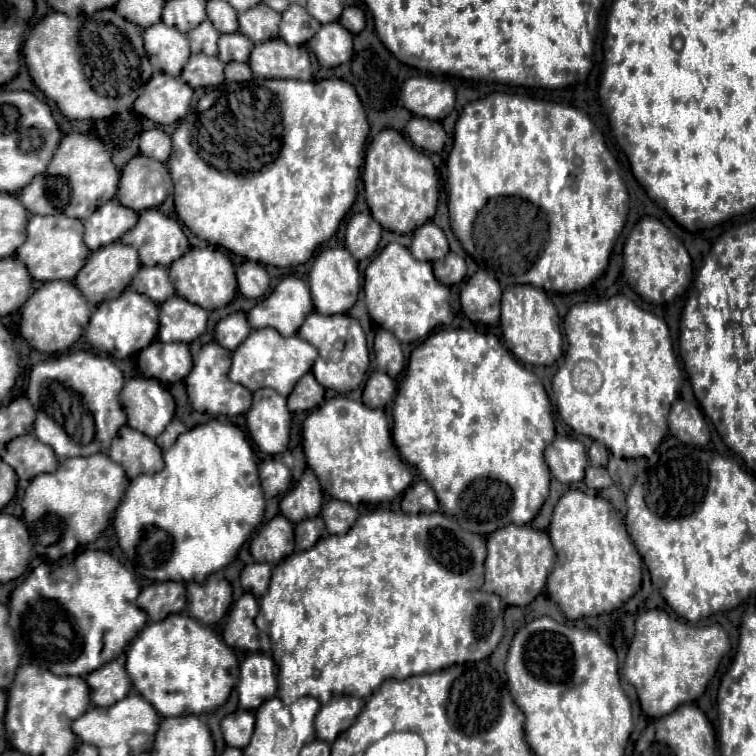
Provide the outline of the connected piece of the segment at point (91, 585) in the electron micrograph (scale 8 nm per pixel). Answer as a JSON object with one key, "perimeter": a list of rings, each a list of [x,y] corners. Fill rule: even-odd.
{"perimeter":[[[83,550],[69,564],[44,562],[33,568],[24,581],[13,590],[9,600],[9,612],[11,612],[9,624],[17,636],[23,662],[35,662],[37,666],[47,668],[53,674],[69,674],[85,678],[89,672],[101,668],[101,664],[115,660],[121,652],[124,652],[129,640],[133,640],[133,636],[137,636],[137,632],[147,622],[145,612],[141,612],[141,608],[137,608],[135,604],[139,590],[141,588],[135,580],[133,571],[103,550]]]}

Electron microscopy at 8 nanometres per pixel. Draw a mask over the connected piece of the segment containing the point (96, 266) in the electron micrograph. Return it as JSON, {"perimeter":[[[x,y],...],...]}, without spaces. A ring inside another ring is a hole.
{"perimeter":[[[113,242],[113,244],[99,248],[97,252],[91,254],[91,258],[87,258],[85,266],[81,268],[81,272],[75,278],[75,286],[81,290],[81,294],[87,298],[89,304],[99,304],[99,302],[117,298],[129,286],[129,282],[137,274],[137,270],[139,270],[137,250],[129,248],[127,244]]]}

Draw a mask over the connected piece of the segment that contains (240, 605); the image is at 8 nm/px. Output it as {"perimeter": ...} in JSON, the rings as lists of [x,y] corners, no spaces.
{"perimeter":[[[245,592],[233,604],[223,630],[223,640],[231,648],[247,650],[247,652],[259,650],[259,630],[255,626],[257,612],[259,612],[259,604],[251,592]]]}

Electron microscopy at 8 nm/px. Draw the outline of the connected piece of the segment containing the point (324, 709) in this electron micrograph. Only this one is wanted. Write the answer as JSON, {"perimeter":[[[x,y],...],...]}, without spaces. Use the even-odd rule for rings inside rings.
{"perimeter":[[[335,696],[327,704],[323,704],[315,716],[317,738],[333,744],[333,740],[341,732],[345,732],[355,724],[363,706],[365,702],[355,696]]]}

